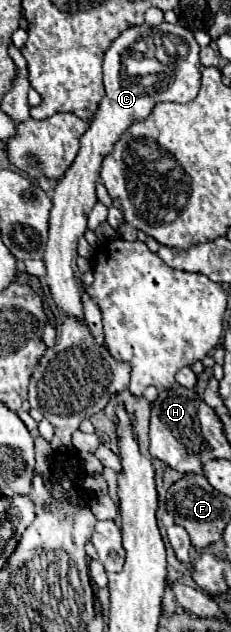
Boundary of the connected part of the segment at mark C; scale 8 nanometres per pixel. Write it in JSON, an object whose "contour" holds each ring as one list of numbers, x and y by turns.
{"contour":[[168,23,160,25,160,31,170,31,170,35,178,35,188,45,188,57,182,57,182,59,178,57,174,63,176,77,170,77,166,83,160,79,154,79,150,83,150,79,146,79,146,77,140,77,140,79,128,77,124,63,120,63,120,59,124,57,124,53,130,49,132,43,148,37,152,31,154,31,154,27,148,27,148,25,130,27,106,51,106,55,104,55,106,97,100,101,88,131,80,137,80,153,76,155,74,163,66,169,64,177,60,177,60,181,56,181,54,193,52,193,54,207,50,211,50,237,48,237,48,245,46,245,46,253,44,253,44,263,48,269,46,281,48,281,52,299,58,305,58,309,64,315,76,317,80,323,84,323,84,307,82,307,82,279,80,279,80,271,76,265,76,257,78,257,76,245,78,245,78,239,86,231,88,213,96,203,96,189,94,187,100,177,100,165,102,165,104,157,108,153,112,153,116,141,122,137,122,133,132,123,148,117,148,113,152,111,152,105,156,105,156,103,190,103,198,95,198,89,200,89,200,61,198,61,200,49,192,37,192,31,188,31,180,25,168,25]]}

